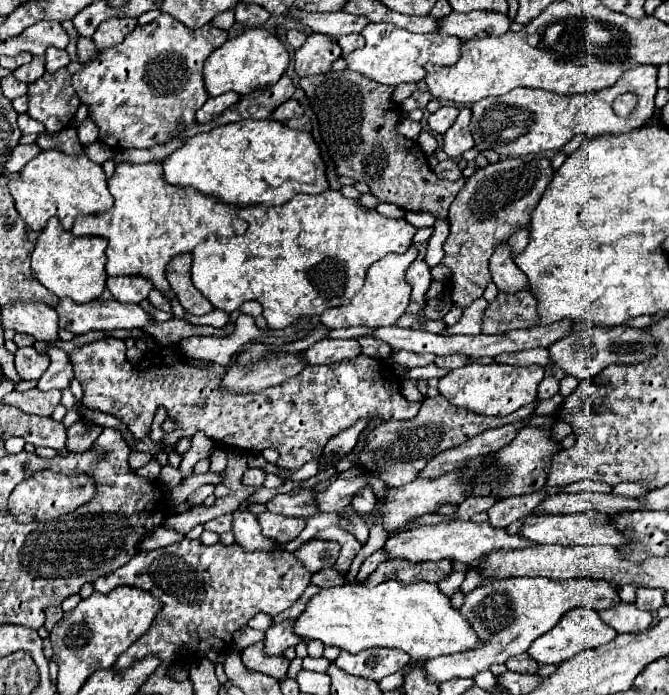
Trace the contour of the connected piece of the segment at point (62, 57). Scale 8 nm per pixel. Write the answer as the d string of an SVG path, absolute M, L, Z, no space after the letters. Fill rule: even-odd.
M48 48L46 54L46 72L58 72L60 68L66 68L70 64L70 58L66 54L66 50L60 50L60 48Z

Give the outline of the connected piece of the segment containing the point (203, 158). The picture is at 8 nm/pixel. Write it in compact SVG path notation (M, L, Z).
M240 120L236 124L224 124L210 132L200 132L188 142L166 156L162 160L162 172L166 172L166 182L172 186L184 186L184 188L196 188L198 192L206 196L214 196L222 200L224 204L232 204L238 208L254 206L254 204L284 204L292 196L304 192L304 194L318 194L328 188L326 176L324 176L324 162L320 158L320 150L312 136L308 132L292 130L276 120Z

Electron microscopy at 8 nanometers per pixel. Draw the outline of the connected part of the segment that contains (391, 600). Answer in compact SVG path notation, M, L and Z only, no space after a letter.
M382 582L376 588L358 584L324 588L296 618L294 632L304 640L316 638L326 646L338 646L354 654L378 646L398 648L410 654L412 662L484 646L484 640L478 638L470 622L462 618L460 610L456 610L450 598L432 582Z

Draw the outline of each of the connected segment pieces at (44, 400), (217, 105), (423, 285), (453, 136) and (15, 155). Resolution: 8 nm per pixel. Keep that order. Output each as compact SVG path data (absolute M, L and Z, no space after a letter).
M32 388L26 392L10 392L8 396L2 398L2 404L16 406L22 412L38 414L38 416L50 416L54 408L60 404L60 390L50 390L42 392L40 388Z
M226 92L226 94L220 94L220 96L214 96L214 98L208 98L206 104L196 112L196 120L198 124L208 124L212 122L212 118L218 118L228 106L236 104L240 96L236 92Z
M414 260L406 270L406 280L412 286L412 298L410 298L410 306L406 312L416 312L426 304L424 294L432 282L428 264L424 260Z
M464 106L460 110L460 116L458 120L454 122L454 126L448 128L448 132L444 134L444 146L442 150L450 156L450 158L460 158L466 150L470 150L474 146L474 140L472 140L472 134L468 130L470 126L470 106Z
M36 142L32 144L18 144L18 148L12 152L12 158L6 164L6 172L20 172L20 168L32 160L34 156L38 156L40 146Z

